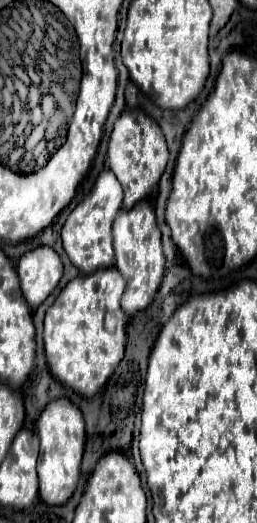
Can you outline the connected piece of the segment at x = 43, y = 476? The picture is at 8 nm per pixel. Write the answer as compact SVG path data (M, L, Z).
M56 399L46 405L36 427L40 437L40 459L38 459L40 499L46 505L58 507L58 505L64 505L74 495L78 479L80 479L80 463L82 463L84 441L86 441L84 419L80 409L74 403L66 399Z

